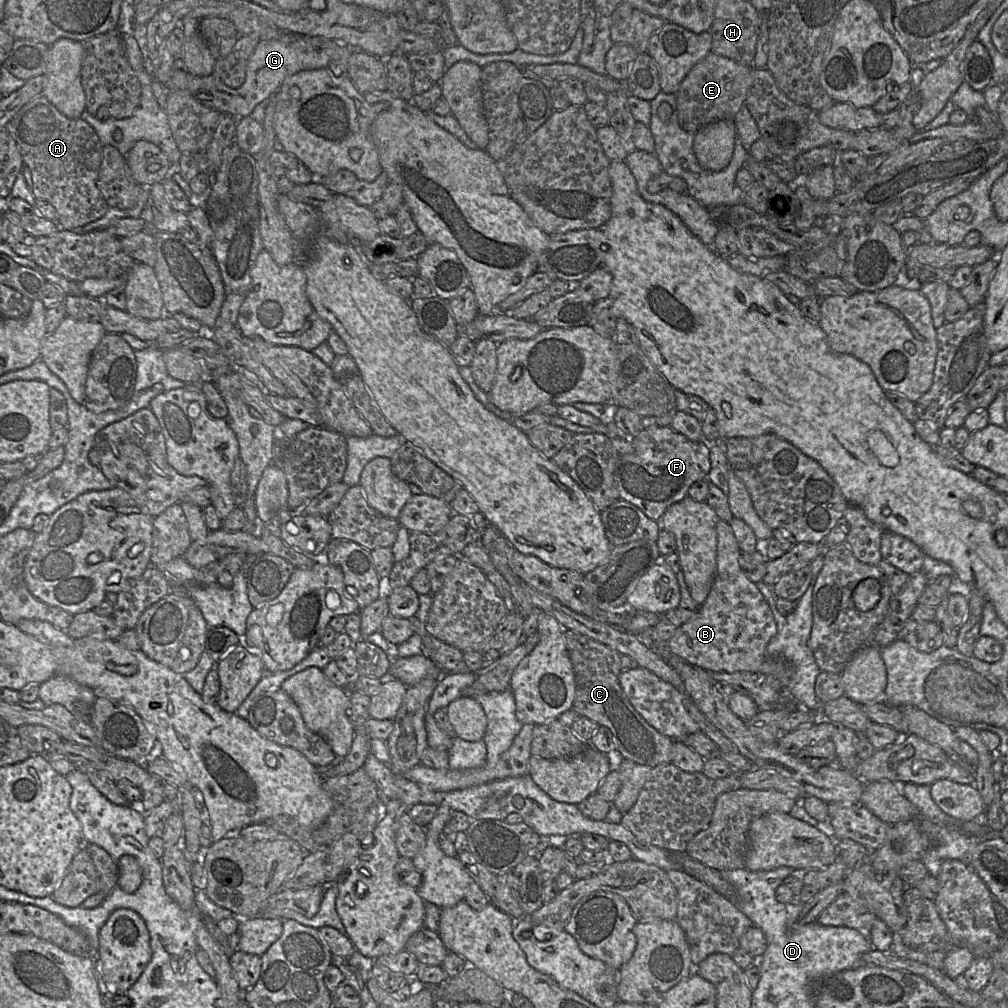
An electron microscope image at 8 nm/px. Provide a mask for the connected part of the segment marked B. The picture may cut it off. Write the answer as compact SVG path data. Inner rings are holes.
M718 520L716 576L711 590L694 615L681 626L677 627L673 636L666 643L666 648L674 655L694 667L709 672L734 673L739 671L760 672L766 659L766 647L776 635L777 625L773 613L757 585L750 581L740 566L740 550L735 535L728 522Z

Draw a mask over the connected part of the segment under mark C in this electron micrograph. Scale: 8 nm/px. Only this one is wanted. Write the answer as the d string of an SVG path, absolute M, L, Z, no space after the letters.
M564 630L564 640L575 676L573 709L599 726L608 728L621 759L652 768L671 763L673 740L650 726L634 709L619 683L620 654L608 646L578 633Z

